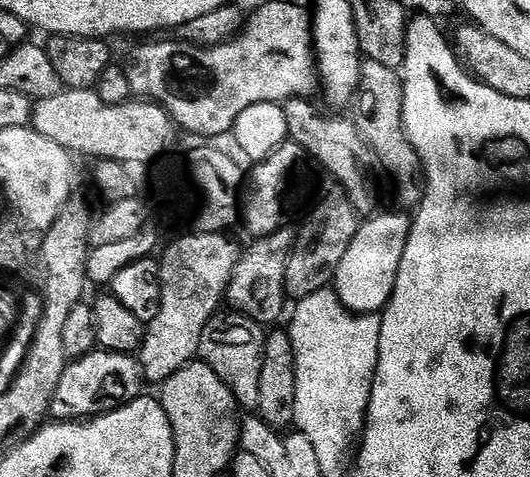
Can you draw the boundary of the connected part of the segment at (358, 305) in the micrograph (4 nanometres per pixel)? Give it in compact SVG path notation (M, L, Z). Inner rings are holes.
M403 212L383 213L368 217L360 225L335 273L334 289L354 314L379 314L387 307L401 268L401 256L405 256L405 244L409 244L412 219Z

